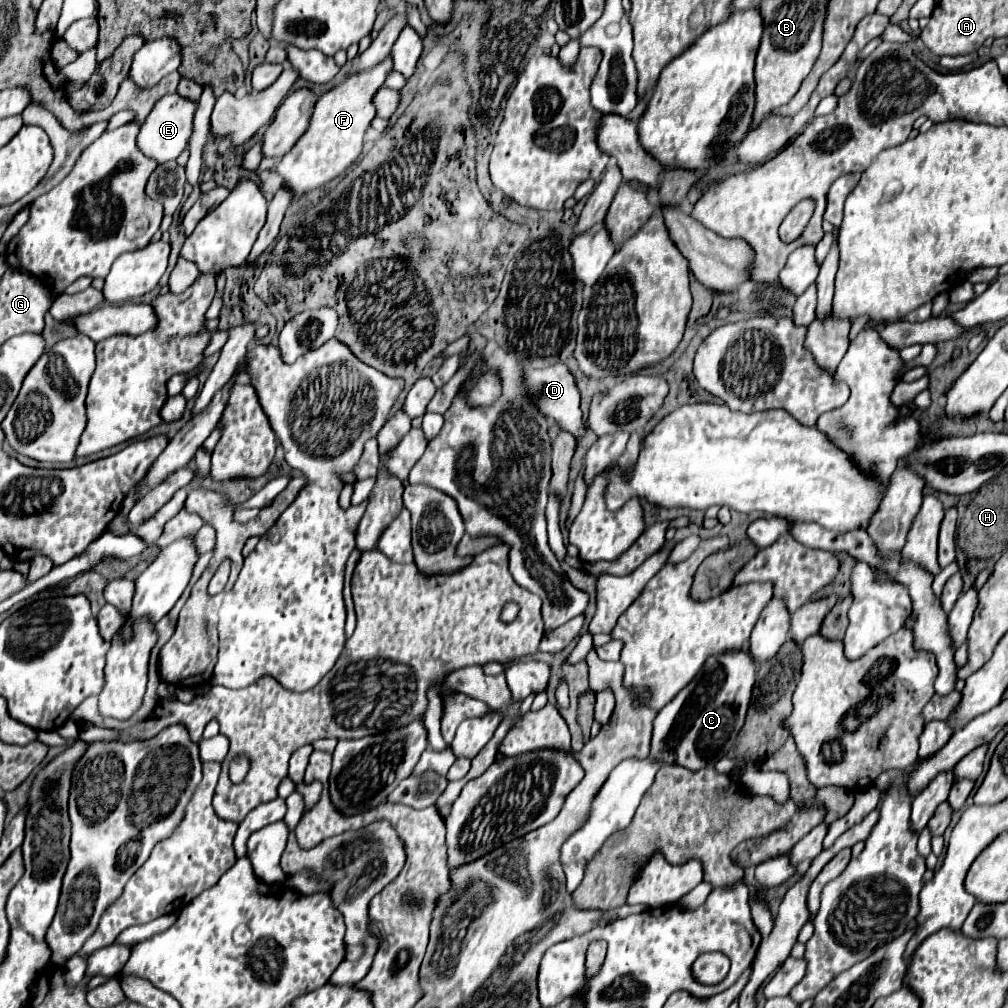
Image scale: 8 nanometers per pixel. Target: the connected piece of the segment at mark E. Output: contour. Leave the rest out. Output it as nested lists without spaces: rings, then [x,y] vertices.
[[[177,93],[173,95],[165,95],[161,97],[153,111],[149,113],[149,117],[145,119],[143,127],[141,127],[141,133],[139,133],[139,149],[151,157],[151,159],[157,159],[159,163],[165,163],[165,161],[175,161],[183,151],[185,147],[189,145],[189,139],[191,139],[191,133],[193,133],[193,115],[197,111],[197,101],[191,101],[191,99],[185,99]]]

